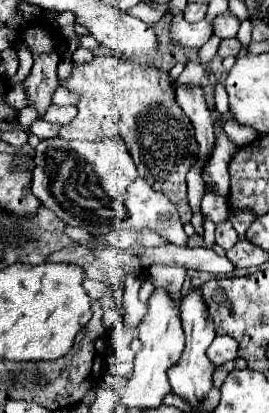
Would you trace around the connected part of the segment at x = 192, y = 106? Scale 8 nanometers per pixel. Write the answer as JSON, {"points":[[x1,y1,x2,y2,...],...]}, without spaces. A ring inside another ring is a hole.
{"points":[[179,86,177,88,177,102,183,112,191,118,195,128,195,138,199,142,199,162,207,162,215,134,213,134,213,118,205,102,205,92,201,86]]}

